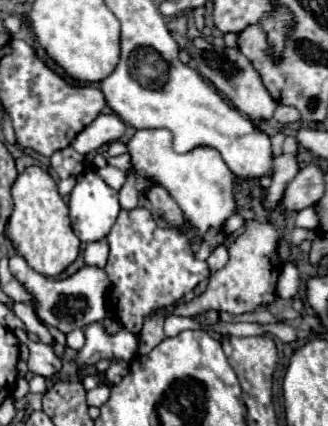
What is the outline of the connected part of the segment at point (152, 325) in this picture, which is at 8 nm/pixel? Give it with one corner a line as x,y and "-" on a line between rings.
156,312
144,320
144,328
138,336
138,356
148,354
154,346
158,346
164,340
164,330
162,330
164,318
166,318
164,312

